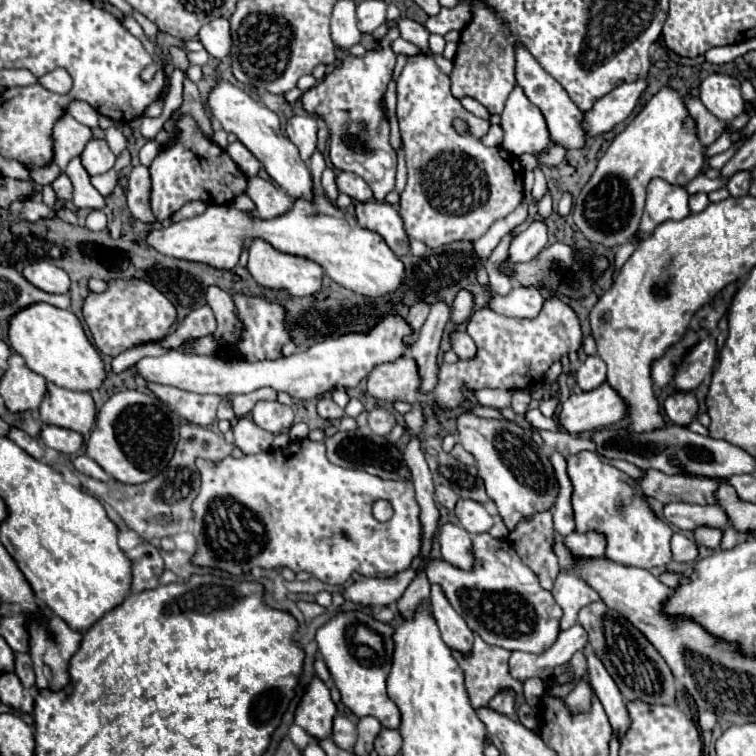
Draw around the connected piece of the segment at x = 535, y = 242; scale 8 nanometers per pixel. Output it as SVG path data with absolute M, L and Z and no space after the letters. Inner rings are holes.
M542 220L532 222L524 232L520 232L512 244L510 244L510 254L508 260L512 264L520 262L530 262L540 254L540 250L548 244L548 234L546 234L546 224Z

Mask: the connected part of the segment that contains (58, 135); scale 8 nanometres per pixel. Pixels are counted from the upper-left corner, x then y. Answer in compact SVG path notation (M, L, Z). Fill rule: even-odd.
M68 112L58 118L52 128L52 144L54 144L54 162L64 168L72 158L82 154L86 140L90 140L92 132L88 126L76 122Z

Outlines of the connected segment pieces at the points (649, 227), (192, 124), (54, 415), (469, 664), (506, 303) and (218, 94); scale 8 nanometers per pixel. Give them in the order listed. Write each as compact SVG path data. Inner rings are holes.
M652 178L648 184L646 208L640 220L638 238L646 238L654 228L666 220L682 220L690 214L688 192L684 186L668 184L662 178Z
M182 114L176 118L174 124L178 132L168 144L162 146L162 150L150 164L150 208L158 222L166 220L192 200L200 200L206 204L232 204L234 198L244 194L248 186L246 174L236 166L226 150L222 150L218 144L202 134L192 116Z
M48 382L48 392L40 406L40 420L86 436L94 426L96 406L90 392L74 392Z
M478 634L474 638L474 650L470 656L462 656L458 652L454 652L454 658L458 660L460 668L464 670L464 676L466 676L466 688L468 688L468 694L470 694L470 700L472 700L472 706L480 708L480 706L486 706L500 690L508 688L516 694L516 714L512 716L512 720L518 722L518 708L520 704L524 702L522 698L522 684L518 680L514 680L508 672L508 658L510 658L510 652L504 650L504 648L498 648L498 646L492 646L492 644L486 644Z
M518 284L506 296L492 294L488 300L488 308L512 318L534 318L542 310L542 300L544 298L538 288Z
M216 80L208 94L208 108L212 116L222 124L226 132L232 132L238 136L238 140L260 160L264 170L270 174L270 178L286 190L292 198L306 198L312 196L312 176L304 160L298 156L298 148L282 134L280 120L276 112L268 110L262 102L256 102L252 96L248 96L242 88L226 82Z

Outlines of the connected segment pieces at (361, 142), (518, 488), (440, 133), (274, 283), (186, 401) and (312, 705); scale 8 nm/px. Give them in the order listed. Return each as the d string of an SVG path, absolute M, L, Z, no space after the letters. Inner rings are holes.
M394 26L380 42L380 50L366 52L364 58L346 56L326 78L322 84L310 88L302 96L304 110L310 114L322 116L322 120L330 128L330 160L338 170L350 170L366 180L366 184L374 192L374 200L382 202L384 196L394 190L396 176L396 152L392 150L388 136L390 126L388 118L382 110L382 98L386 86L392 78L396 54L390 50L390 42L400 36ZM370 158L376 158L372 164Z
M464 412L458 418L458 440L476 458L478 474L484 480L486 494L494 500L498 514L506 528L512 532L518 522L530 516L550 510L558 498L558 480L546 450L530 440L524 428L508 420L486 420L472 412Z
M410 56L396 88L396 118L400 124L400 136L406 154L408 166L408 182L404 192L400 194L400 216L404 220L406 232L410 238L424 242L428 248L438 248L456 240L478 240L482 238L488 228L508 216L518 202L524 198L522 176L524 170L516 156L502 148L486 148L480 138L488 132L490 122L476 118L470 114L454 96L450 96L450 78L436 66L430 56ZM462 118L470 126L468 136L460 136L452 128L452 120Z
M254 240L248 248L248 254L250 254L248 270L254 276L254 280L264 288L284 290L290 296L312 296L322 288L324 270L322 270L322 266L318 266L312 260L306 260L300 256L286 256L284 252L270 248L270 244L266 244L264 240Z
M146 382L148 390L166 402L182 420L198 426L210 426L216 420L216 408L220 404L220 396L200 396L192 392L178 390L174 386Z
M314 678L296 710L294 722L304 728L314 740L326 740L332 736L334 714L336 706L330 700L328 686L320 678Z

